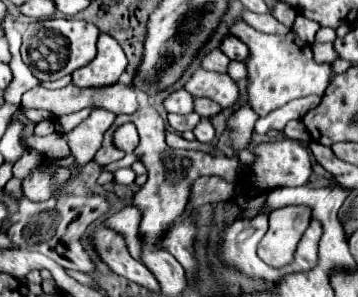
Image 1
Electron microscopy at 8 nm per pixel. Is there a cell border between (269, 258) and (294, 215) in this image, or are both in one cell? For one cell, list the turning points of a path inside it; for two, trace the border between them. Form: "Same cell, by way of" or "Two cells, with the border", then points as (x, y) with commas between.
Same cell, by way of (281, 236)

